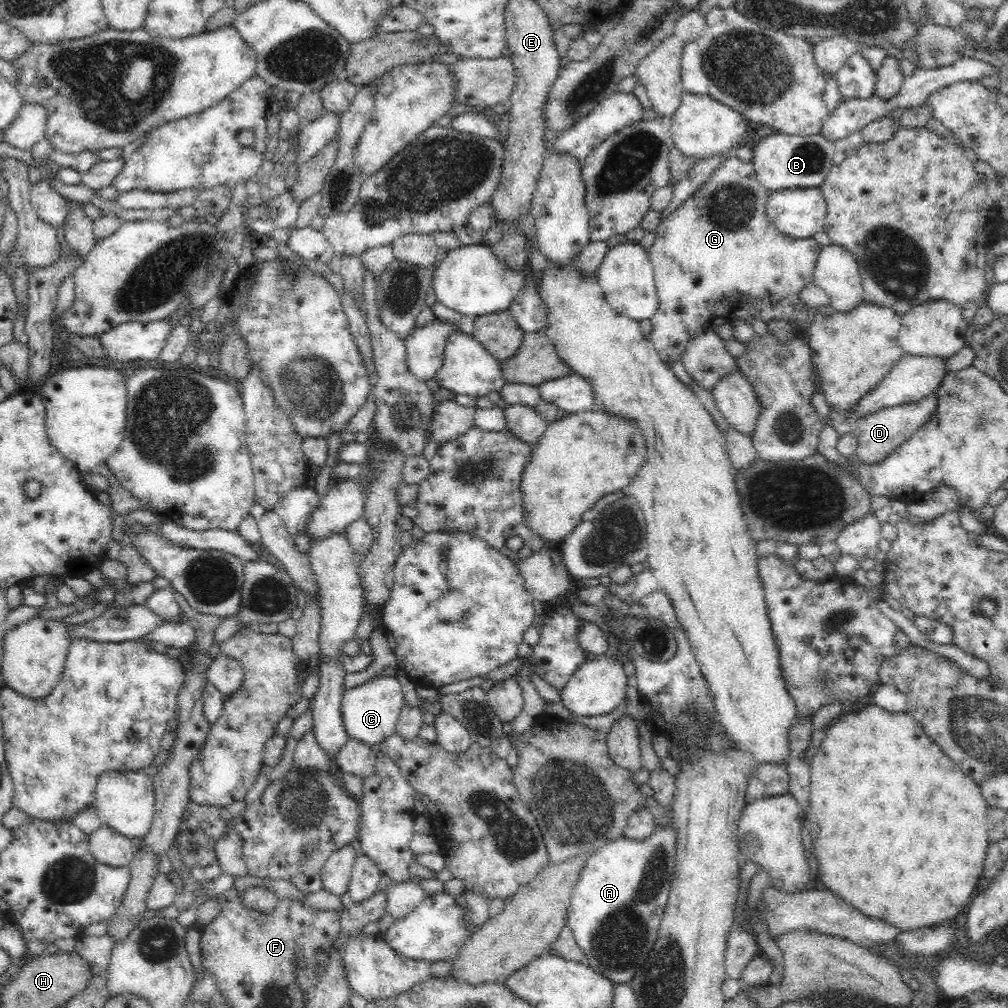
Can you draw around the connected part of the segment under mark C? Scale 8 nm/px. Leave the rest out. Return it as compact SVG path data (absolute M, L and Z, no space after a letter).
M375 676L368 682L345 690L341 703L342 720L349 738L355 738L368 746L379 744L395 733L396 721L404 704L402 685L396 676Z

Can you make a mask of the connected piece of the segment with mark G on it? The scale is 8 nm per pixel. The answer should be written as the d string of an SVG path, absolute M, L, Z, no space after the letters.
M730 156L716 169L709 180L701 186L700 190L696 191L685 203L682 203L676 208L670 216L661 221L655 230L654 242L648 251L648 258L650 259L650 263L652 263L652 270L654 271L656 294L659 300L656 314L649 319L652 322L652 332L648 335L648 339L650 339L650 343L653 344L654 349L656 349L660 357L662 357L662 360L666 361L670 366L674 364L675 361L681 360L681 356L684 350L686 350L690 338L696 336L696 334L700 334L700 332L704 332L704 330L714 330L714 328L718 328L719 325L729 324L732 326L739 319L745 319L750 323L751 317L763 321L766 325L770 320L784 320L790 324L792 321L796 320L798 323L803 323L803 325L798 325L796 330L797 339L800 342L804 342L807 341L807 328L810 324L814 324L816 319L819 318L818 314L814 314L816 312L811 311L812 306L807 307L800 301L798 294L804 286L813 282L814 267L820 249L823 246L815 241L813 237L801 239L786 236L784 233L779 232L771 223L765 209L770 192L766 191L760 185L752 161L744 161L736 156Z

